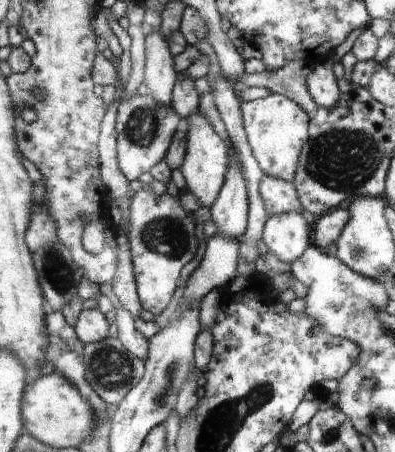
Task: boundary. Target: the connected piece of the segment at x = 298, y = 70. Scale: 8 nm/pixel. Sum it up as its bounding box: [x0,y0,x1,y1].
[244,60,318,112]

